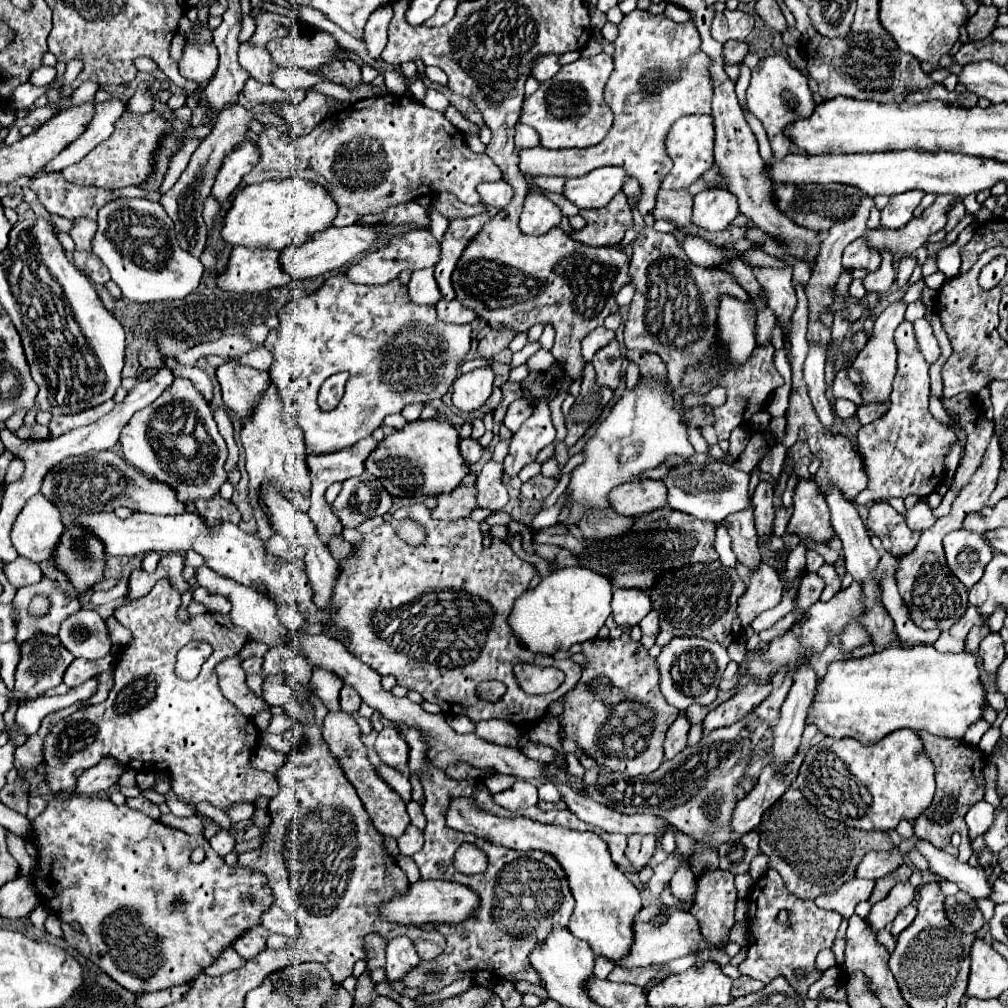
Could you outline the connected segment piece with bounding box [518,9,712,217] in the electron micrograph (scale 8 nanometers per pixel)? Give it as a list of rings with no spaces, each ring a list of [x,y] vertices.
[[[634,9],[624,15],[618,25],[620,35],[614,41],[614,71],[604,87],[604,101],[614,113],[614,125],[606,139],[588,149],[520,149],[520,171],[524,175],[560,175],[582,177],[598,167],[616,165],[640,183],[640,199],[636,209],[640,215],[654,213],[656,191],[672,169],[672,161],[664,151],[664,135],[684,115],[710,113],[712,81],[708,79],[708,55],[700,49],[700,35],[690,21],[676,23],[664,15],[650,15]]]

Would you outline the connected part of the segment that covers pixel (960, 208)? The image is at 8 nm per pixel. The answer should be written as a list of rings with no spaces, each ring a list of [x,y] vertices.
[[[956,203],[954,205],[954,209],[948,212],[948,221],[945,226],[945,231],[950,232],[958,225],[958,221],[962,219],[966,215],[966,209],[964,209],[964,205],[962,203]]]

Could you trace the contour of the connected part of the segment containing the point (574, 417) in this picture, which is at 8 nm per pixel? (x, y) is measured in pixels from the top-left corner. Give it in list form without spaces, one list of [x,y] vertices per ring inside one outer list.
[[[588,363],[584,367],[584,373],[582,373],[580,395],[570,409],[570,415],[566,417],[568,435],[566,435],[564,443],[568,447],[572,447],[576,441],[580,441],[584,437],[584,433],[590,429],[590,425],[598,421],[604,407],[612,399],[612,395],[614,395],[612,391],[608,391],[604,387],[596,387],[596,379],[594,379],[594,373],[592,373],[592,363]]]

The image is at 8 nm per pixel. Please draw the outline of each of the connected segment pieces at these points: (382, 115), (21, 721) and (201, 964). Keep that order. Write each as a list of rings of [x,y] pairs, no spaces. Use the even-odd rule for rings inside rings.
[[[390,93],[348,105],[346,109],[326,117],[310,135],[294,141],[286,133],[280,133],[272,123],[266,123],[264,131],[258,135],[258,147],[262,155],[260,163],[252,173],[244,175],[242,183],[252,185],[268,179],[288,179],[294,175],[320,183],[338,205],[338,213],[332,221],[334,227],[346,227],[368,211],[386,211],[392,205],[414,201],[424,195],[438,195],[442,191],[450,191],[460,201],[476,205],[480,203],[480,195],[476,191],[478,183],[502,179],[500,169],[492,163],[492,159],[488,159],[488,155],[476,155],[468,149],[464,133],[458,131],[444,113],[432,111],[410,97],[398,99]]]
[[[90,679],[86,683],[82,683],[80,687],[76,689],[70,689],[68,693],[64,695],[56,695],[56,697],[40,697],[36,701],[28,701],[28,703],[20,703],[18,705],[18,711],[16,711],[16,723],[26,731],[26,735],[30,737],[32,733],[38,731],[42,719],[48,715],[48,713],[54,713],[58,709],[64,709],[72,703],[78,703],[78,701],[86,701],[94,695],[94,687],[98,685],[96,679]]]
[[[74,795],[70,799],[52,799],[48,803],[48,807],[36,819],[30,821],[30,827],[32,827],[30,837],[38,849],[38,865],[30,879],[34,879],[34,889],[38,891],[42,905],[48,907],[62,921],[62,933],[70,947],[80,951],[98,969],[102,969],[106,975],[110,975],[110,979],[114,979],[116,983],[120,983],[124,989],[128,989],[132,993],[152,993],[152,991],[162,991],[162,989],[168,989],[174,985],[184,985],[184,983],[194,981],[206,967],[210,967],[218,959],[218,955],[224,949],[228,949],[236,939],[240,939],[252,927],[258,927],[262,921],[262,915],[274,903],[272,889],[268,887],[268,879],[264,873],[242,867],[242,865],[230,867],[230,865],[226,865],[224,857],[220,857],[216,851],[212,851],[210,841],[204,835],[188,835],[184,831],[166,827],[160,821],[144,815],[142,811],[130,809],[126,805],[118,807],[110,799],[84,797],[84,795]],[[198,845],[204,845],[204,849],[206,849],[206,859],[200,865],[190,861],[190,853]]]

